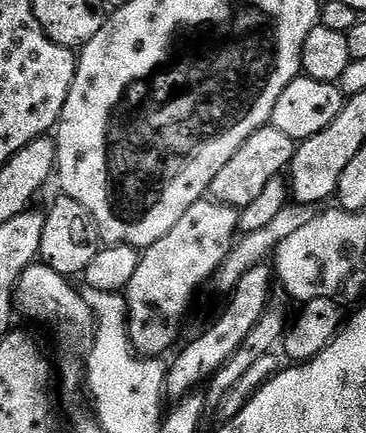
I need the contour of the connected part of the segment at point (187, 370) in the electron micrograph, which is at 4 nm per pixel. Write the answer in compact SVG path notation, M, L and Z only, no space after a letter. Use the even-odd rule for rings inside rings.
M268 263L251 266L251 270L247 270L247 274L243 274L243 278L239 278L239 282L234 286L232 292L228 293L229 305L222 310L221 317L202 336L195 337L174 358L173 364L171 360L168 365L165 374L165 396L168 399L171 398L170 401L176 402L182 396L188 396L198 386L204 385L221 369L223 362L227 362L227 358L231 358L231 354L235 354L239 342L243 342L243 338L247 338L251 326L255 326L255 322L261 317L265 303L271 295L269 283L274 283L274 280L274 269Z

